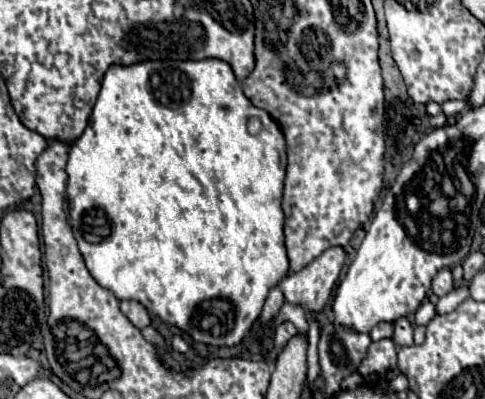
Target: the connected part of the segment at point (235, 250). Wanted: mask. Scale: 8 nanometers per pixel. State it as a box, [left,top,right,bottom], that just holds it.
[66,59,290,347]

